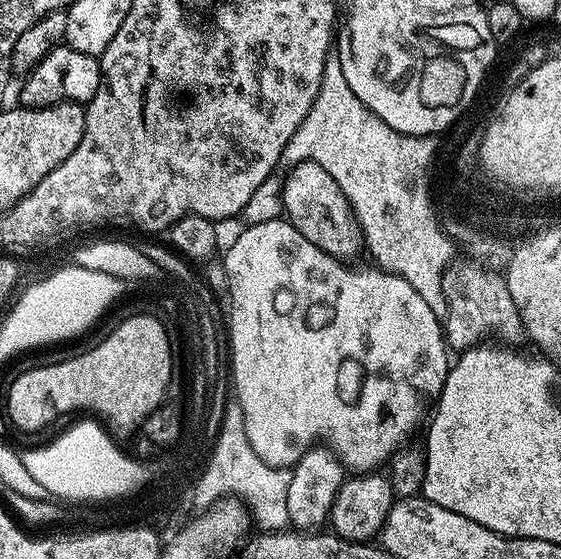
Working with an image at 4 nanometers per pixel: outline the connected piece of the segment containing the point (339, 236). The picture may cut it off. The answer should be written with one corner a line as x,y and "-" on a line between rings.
310,160
294,164
288,170
290,172
286,174
285,180
283,176
279,188
284,219
293,224
295,230
307,238
307,242
319,246
319,250
331,254
337,260
356,261
356,256
363,252
361,225
335,178
331,178
327,170
319,166
319,162

